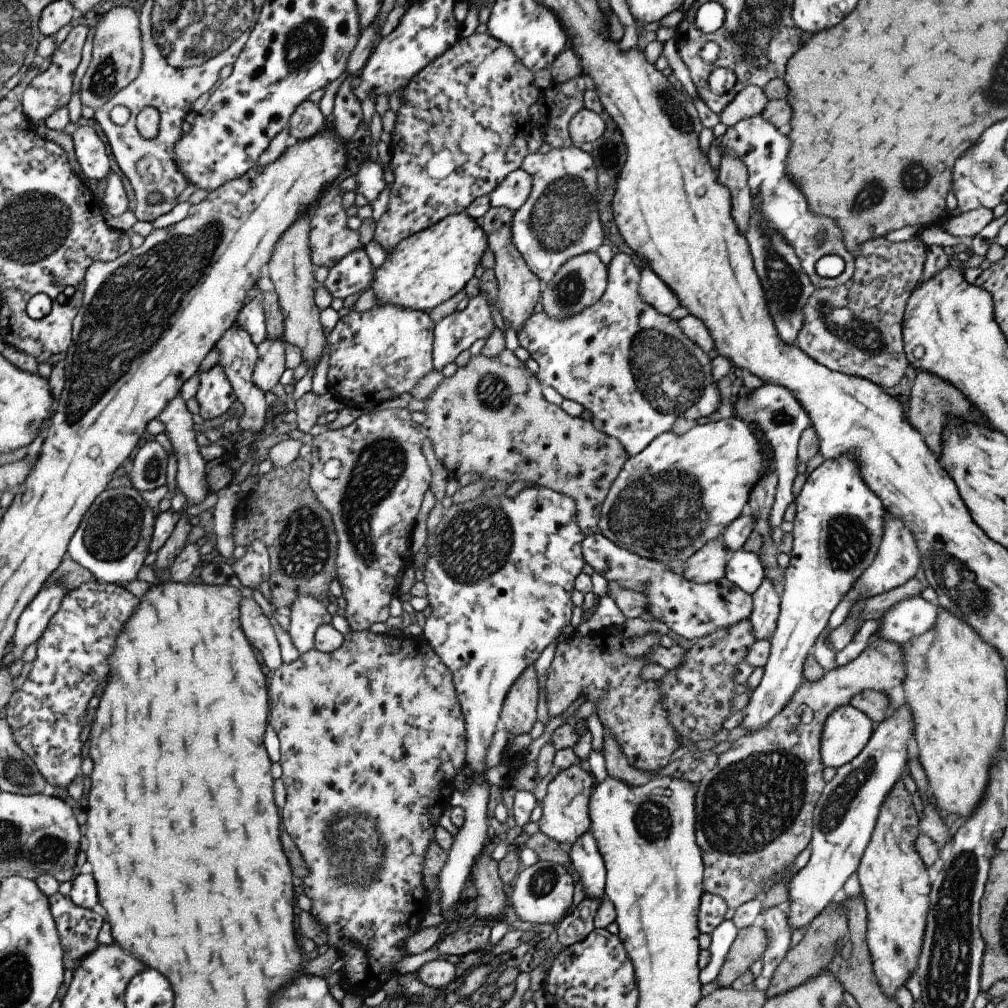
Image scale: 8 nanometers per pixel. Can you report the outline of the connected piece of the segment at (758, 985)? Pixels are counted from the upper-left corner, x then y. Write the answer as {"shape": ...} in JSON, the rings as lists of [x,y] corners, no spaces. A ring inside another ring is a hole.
{"shape":[[[775,905],[766,910],[760,909],[763,917],[762,929],[766,936],[766,945],[761,953],[761,972],[754,976],[752,983],[758,991],[767,988],[776,966],[783,960],[789,950],[790,928],[786,923],[786,910],[782,905]]]}

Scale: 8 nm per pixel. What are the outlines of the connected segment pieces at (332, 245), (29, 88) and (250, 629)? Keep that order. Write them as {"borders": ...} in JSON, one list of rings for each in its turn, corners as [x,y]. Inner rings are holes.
{"borders":[[[[337,182],[327,188],[327,190],[319,196],[315,208],[309,213],[308,244],[310,261],[314,267],[326,266],[329,268],[352,250],[363,247],[359,244],[359,240],[357,239],[357,230],[349,230],[345,225],[348,217],[345,215],[345,209],[341,206],[342,195],[338,189]]],[[[82,25],[73,27],[64,41],[54,50],[53,58],[48,68],[43,73],[37,72],[18,97],[23,114],[33,126],[39,124],[39,122],[44,122],[54,110],[57,110],[59,107],[65,107],[68,103],[70,94],[72,93],[72,78],[80,61],[80,54],[85,42],[87,30]]],[[[242,598],[239,603],[239,624],[241,624],[245,638],[261,654],[263,664],[269,670],[279,668],[282,660],[277,647],[277,639],[275,639],[269,620],[263,615],[255,601]]]]}

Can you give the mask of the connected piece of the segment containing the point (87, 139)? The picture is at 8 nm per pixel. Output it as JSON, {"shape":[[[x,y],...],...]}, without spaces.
{"shape":[[[79,126],[71,134],[74,154],[86,178],[101,180],[108,174],[109,158],[105,154],[105,146],[97,137],[93,128]]]}

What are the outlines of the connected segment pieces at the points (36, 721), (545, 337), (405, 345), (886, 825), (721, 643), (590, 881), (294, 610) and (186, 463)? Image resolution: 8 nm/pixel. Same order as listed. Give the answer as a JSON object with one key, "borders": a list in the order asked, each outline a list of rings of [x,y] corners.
{"borders":[[[[97,580],[87,581],[77,588],[70,590],[64,594],[61,599],[58,609],[50,616],[47,626],[42,630],[41,636],[34,642],[36,648],[36,656],[31,662],[31,669],[28,672],[27,678],[23,681],[21,688],[13,691],[11,698],[7,701],[4,706],[5,719],[7,726],[10,728],[14,743],[35,763],[36,769],[39,774],[46,780],[46,784],[49,784],[49,790],[54,786],[66,787],[77,773],[80,773],[80,763],[82,758],[79,754],[81,745],[79,743],[79,732],[81,732],[84,726],[85,713],[87,710],[87,702],[95,694],[97,690],[97,684],[106,680],[108,674],[108,666],[106,660],[112,651],[115,637],[118,632],[122,629],[122,624],[131,616],[133,609],[137,606],[138,599],[124,587],[120,587],[114,584],[101,583]]],[[[619,251],[614,254],[608,264],[606,264],[606,287],[603,294],[590,307],[583,309],[579,314],[574,314],[569,318],[558,321],[546,316],[545,313],[533,313],[525,322],[516,330],[518,346],[527,350],[529,357],[535,360],[538,366],[535,378],[542,386],[551,386],[561,398],[568,398],[581,404],[582,408],[587,408],[591,412],[592,425],[608,437],[614,438],[621,443],[626,454],[635,456],[641,452],[649,442],[651,442],[659,434],[670,430],[673,421],[678,416],[695,420],[699,416],[709,416],[714,411],[718,410],[720,404],[719,391],[717,385],[712,381],[710,360],[694,342],[691,342],[682,330],[676,325],[676,320],[669,318],[667,315],[659,314],[653,310],[651,306],[644,303],[637,294],[636,288],[640,279],[639,268],[633,264],[631,258]]],[[[387,303],[339,317],[326,338],[328,391],[341,402],[363,412],[370,412],[381,401],[409,393],[432,370],[434,324],[424,311]]],[[[901,778],[897,779],[879,807],[855,872],[866,912],[866,945],[872,969],[883,994],[894,999],[895,988],[904,986],[905,978],[916,967],[929,910],[927,868],[914,843],[919,835],[916,804],[916,798],[907,793]]],[[[748,620],[739,621],[729,629],[717,629],[706,637],[698,638],[691,648],[685,650],[682,664],[677,669],[668,671],[666,676],[659,679],[663,695],[662,707],[666,710],[668,723],[678,734],[680,746],[709,739],[722,728],[722,722],[729,716],[730,702],[736,695],[733,692],[736,683],[732,679],[732,670],[735,670],[735,667],[743,661],[743,657],[753,641],[755,640]]],[[[590,829],[583,831],[566,851],[568,860],[581,879],[584,898],[599,897],[600,900],[604,898],[604,864]]],[[[307,593],[297,595],[291,602],[286,633],[299,654],[313,649],[315,629],[330,622],[332,616],[325,607],[326,604]]],[[[177,395],[165,405],[157,419],[165,425],[164,433],[173,448],[173,452],[175,452],[175,458],[177,458],[176,487],[179,488],[190,505],[200,503],[208,495],[207,488],[205,488],[205,465],[198,453],[199,446],[196,443],[196,434],[192,430],[194,424],[191,422],[191,414],[185,409],[185,401]]]]}

